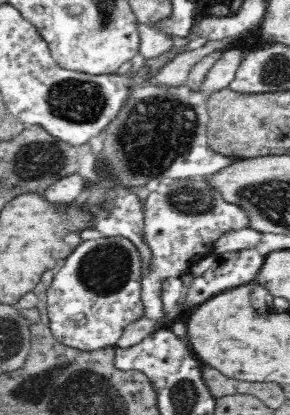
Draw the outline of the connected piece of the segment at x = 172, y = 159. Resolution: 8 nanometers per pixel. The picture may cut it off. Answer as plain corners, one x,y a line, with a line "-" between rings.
229,48
227,51
222,52
221,59
218,59
217,63
211,67
211,71
207,73
207,77
205,80
201,81
197,84
186,84
183,87
159,87
154,84
154,79
151,79
149,83
143,83
143,85
137,85
133,91
131,91
130,99
127,99
126,107
123,107
121,113
119,113
119,117
115,119
115,121
111,121
109,125
107,125
107,129
103,131
105,137
103,139
101,151
98,153
99,160
101,162
109,162
109,166
111,166
111,170
115,172
115,176
119,178
119,182
123,182
123,184
127,184
127,186
131,185
148,185
151,186
154,182
160,181
163,179
175,179
175,178
195,178
198,176
206,176
210,177
215,173
219,173
219,171
225,169
225,167
229,167
229,165
235,163
237,160
231,157
225,157
223,154
215,153
208,146
208,139
206,136
206,123
208,120
208,113
206,107
204,106
204,101
206,97
215,90
218,90
222,87
227,87
230,85
233,78
236,76
236,71
239,69
239,65
243,63
243,59
247,57
251,53
250,51
245,51
245,49
235,49

